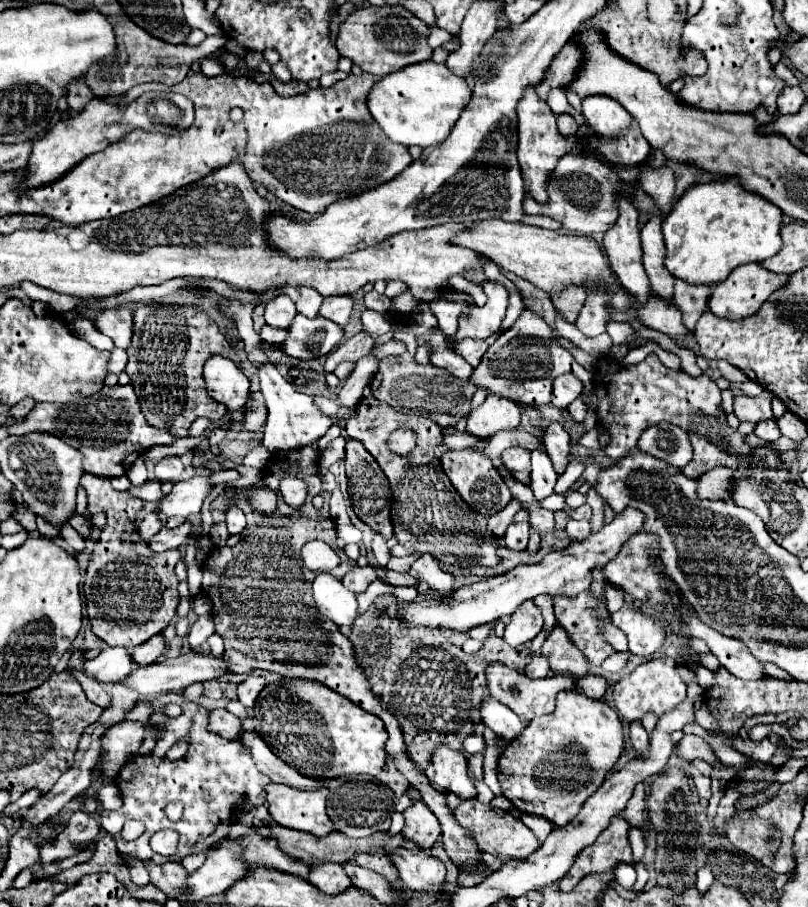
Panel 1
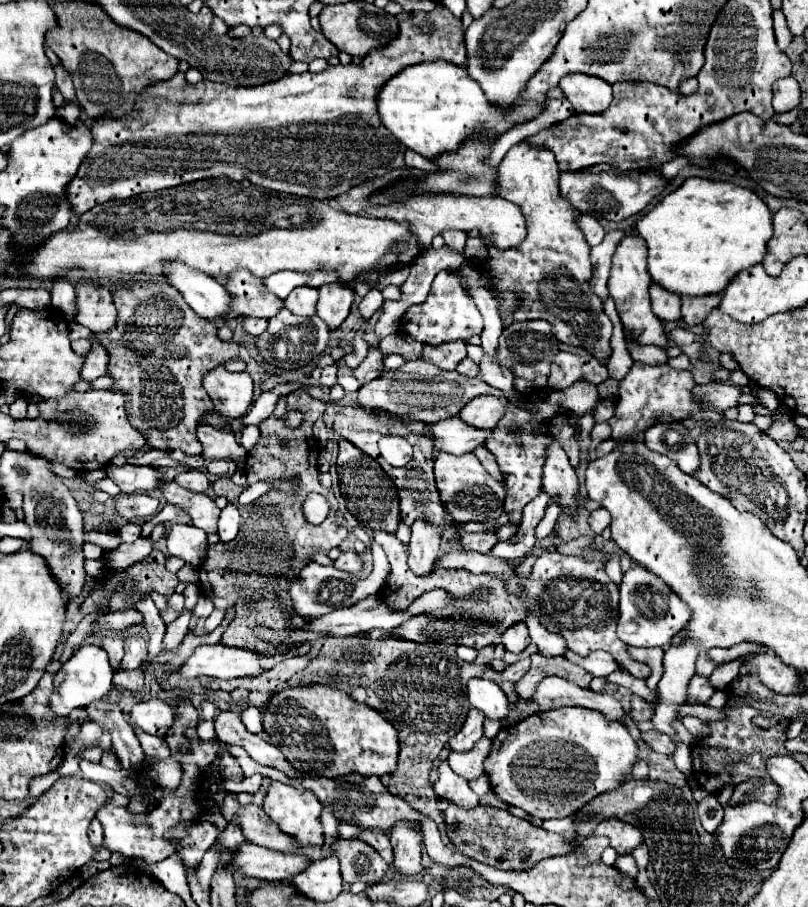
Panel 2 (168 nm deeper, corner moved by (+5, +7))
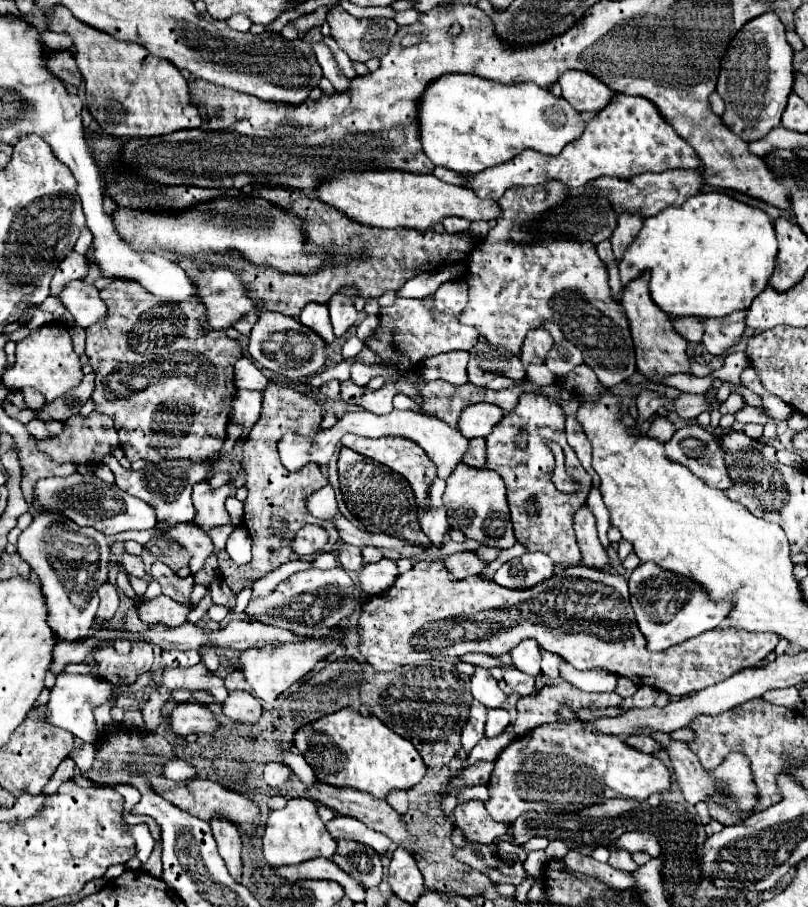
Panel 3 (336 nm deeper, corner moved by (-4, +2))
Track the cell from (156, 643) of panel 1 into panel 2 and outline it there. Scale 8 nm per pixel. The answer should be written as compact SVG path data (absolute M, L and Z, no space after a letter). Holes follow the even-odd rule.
M128 636L126 638L126 654L122 658L120 668L136 670L136 668L140 668L144 658L146 658L146 640L140 636Z

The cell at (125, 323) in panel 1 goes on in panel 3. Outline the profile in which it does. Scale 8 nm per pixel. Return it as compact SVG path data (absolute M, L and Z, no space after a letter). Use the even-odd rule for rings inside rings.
M71 281L59 293L59 301L73 315L79 327L89 327L93 321L105 317L105 303L99 297L99 291L85 281Z

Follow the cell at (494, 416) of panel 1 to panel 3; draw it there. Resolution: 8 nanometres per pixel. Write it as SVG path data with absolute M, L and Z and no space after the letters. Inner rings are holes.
M477 403L463 409L457 429L463 437L475 439L475 437L487 437L493 431L493 425L501 421L503 411L489 403Z

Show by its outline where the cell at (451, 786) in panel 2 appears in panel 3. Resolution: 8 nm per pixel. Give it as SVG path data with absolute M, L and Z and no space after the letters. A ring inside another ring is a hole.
M467 801L463 805L457 805L453 811L453 819L455 825L463 831L465 839L473 843L493 843L509 829L509 825L491 819L483 801Z

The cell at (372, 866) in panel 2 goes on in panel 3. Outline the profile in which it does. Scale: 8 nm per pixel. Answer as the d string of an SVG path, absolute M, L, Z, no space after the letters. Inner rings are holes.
M337 839L337 851L331 859L365 887L377 887L381 883L381 857L369 845L353 839Z

